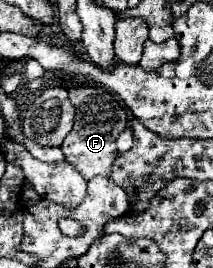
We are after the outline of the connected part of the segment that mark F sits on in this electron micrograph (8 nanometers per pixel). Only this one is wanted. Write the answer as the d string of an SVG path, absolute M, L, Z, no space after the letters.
M72 87L68 89L70 101L76 107L74 129L60 145L64 159L76 167L76 171L90 181L96 175L110 175L110 167L118 155L116 139L128 125L128 111L116 93L106 87Z

